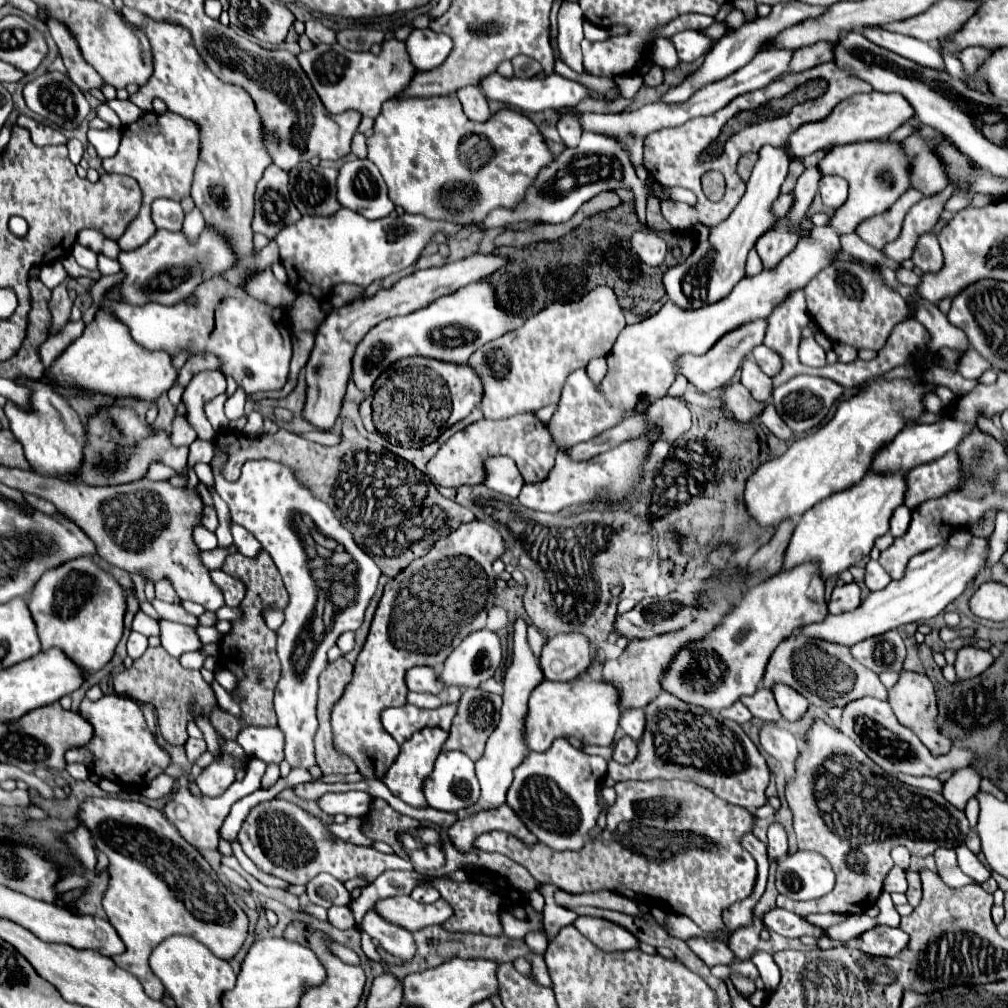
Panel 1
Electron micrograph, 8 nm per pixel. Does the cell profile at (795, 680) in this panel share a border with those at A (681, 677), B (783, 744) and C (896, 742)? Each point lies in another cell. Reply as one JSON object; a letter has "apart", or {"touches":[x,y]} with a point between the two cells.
{"A":{"touches":[768,659]},"B":"apart","C":{"touches":[864,697]}}

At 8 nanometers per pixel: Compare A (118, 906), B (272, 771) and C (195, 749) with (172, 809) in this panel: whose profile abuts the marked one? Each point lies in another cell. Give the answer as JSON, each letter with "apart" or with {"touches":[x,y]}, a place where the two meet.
{"A":{"touches":[178,831]},"B":{"touches":[263,776]},"C":"apart"}

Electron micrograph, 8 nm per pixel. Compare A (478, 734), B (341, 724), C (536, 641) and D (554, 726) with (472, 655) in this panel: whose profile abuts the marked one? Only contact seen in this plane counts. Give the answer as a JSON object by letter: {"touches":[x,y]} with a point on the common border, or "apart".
{"A":{"touches":[471,687]},"B":{"touches":[459,644]},"C":"apart","D":"apart"}

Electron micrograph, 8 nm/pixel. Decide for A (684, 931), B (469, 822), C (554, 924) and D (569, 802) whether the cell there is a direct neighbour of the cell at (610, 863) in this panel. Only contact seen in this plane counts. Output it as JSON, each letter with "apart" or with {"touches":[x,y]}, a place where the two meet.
{"A":{"touches":[694,922]},"B":{"touches":[503,831]},"C":{"touches":[553,884]},"D":{"touches":[561,850]}}

